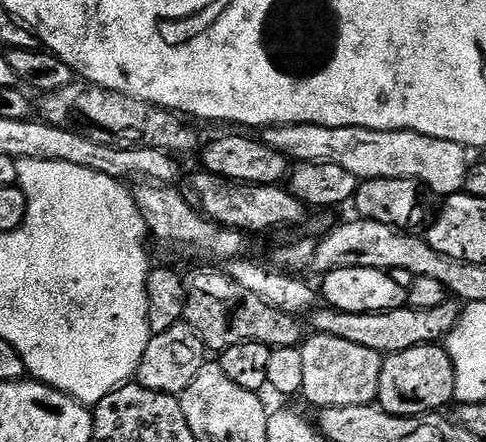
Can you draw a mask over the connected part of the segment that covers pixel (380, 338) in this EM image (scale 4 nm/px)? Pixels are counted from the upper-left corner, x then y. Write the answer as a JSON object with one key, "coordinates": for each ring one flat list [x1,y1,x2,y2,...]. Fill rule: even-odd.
{"coordinates":[[450,300,437,305,436,308,411,308,409,305,400,306,387,312,374,314,356,314,343,312,332,308,314,309,313,330,327,336,339,336,339,340,347,340,351,344,363,344,363,348,371,348,376,354,388,356,395,352,407,352,407,348,416,346,431,346,440,343,455,328,463,309,462,303]]}

